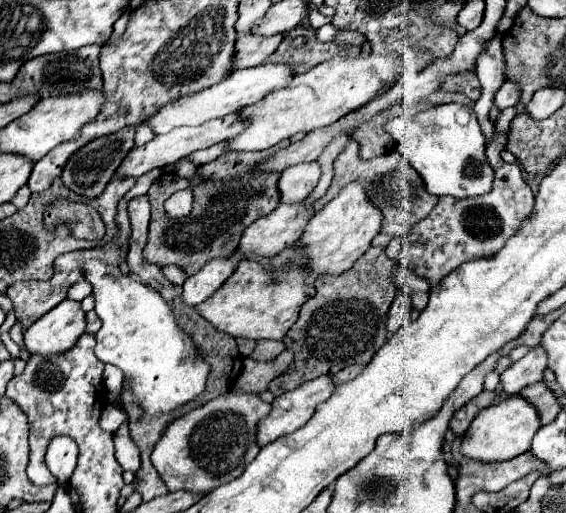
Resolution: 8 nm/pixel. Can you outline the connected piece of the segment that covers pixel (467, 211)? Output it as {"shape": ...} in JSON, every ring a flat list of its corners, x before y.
{"shape":[[495,130,493,140,487,144,487,160,495,170,495,184,489,194,465,200,455,200,451,196,439,198,435,210,423,222,413,226,413,230,405,236,399,262,411,268,417,276,427,278,431,286,437,286,459,264,471,258,493,256,499,252,507,238,511,238,519,230,521,222,531,214,533,192,523,180,521,168,517,164,507,164,501,158,501,150,505,148,507,138,509,132,501,134]]}

